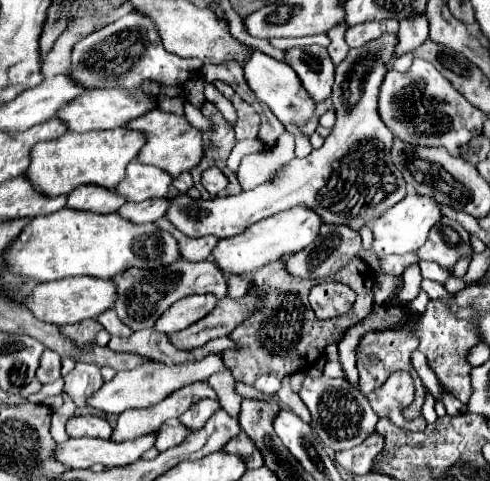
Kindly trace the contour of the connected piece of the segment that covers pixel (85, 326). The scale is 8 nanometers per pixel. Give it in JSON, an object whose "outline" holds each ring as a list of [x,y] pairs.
{"outline":[[[87,319],[87,321],[81,321],[81,323],[75,323],[75,325],[65,325],[61,329],[61,333],[75,341],[77,345],[93,345],[95,341],[95,335],[101,331],[103,327],[95,321],[95,319]]]}

